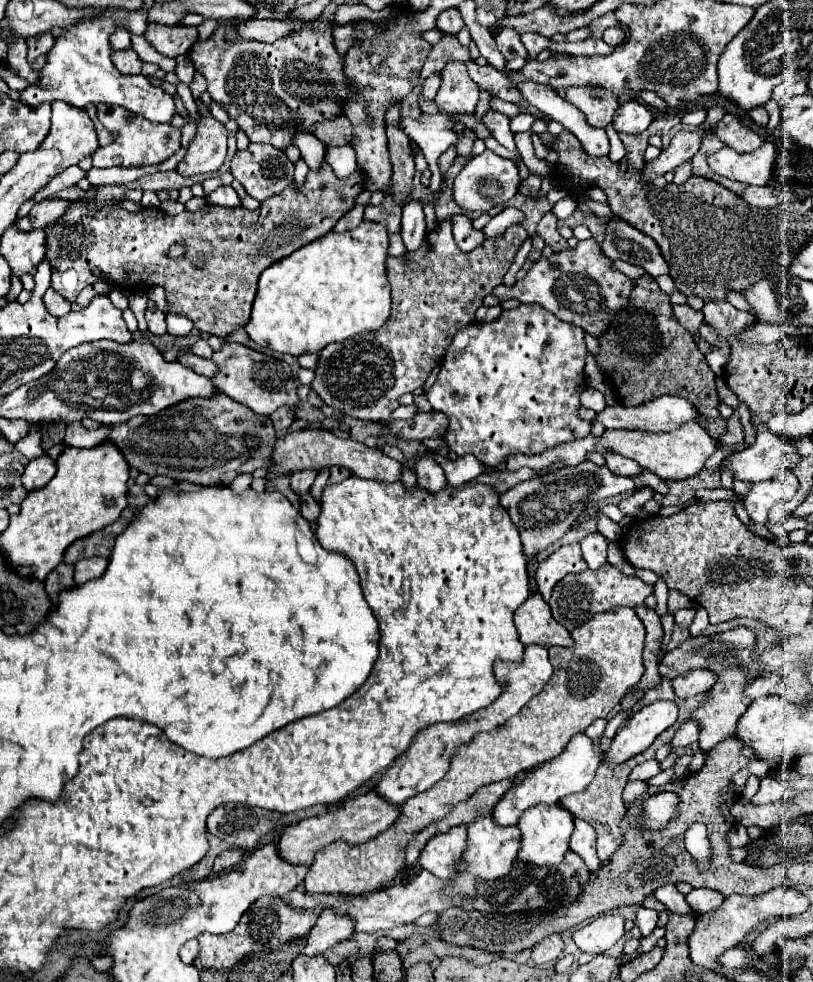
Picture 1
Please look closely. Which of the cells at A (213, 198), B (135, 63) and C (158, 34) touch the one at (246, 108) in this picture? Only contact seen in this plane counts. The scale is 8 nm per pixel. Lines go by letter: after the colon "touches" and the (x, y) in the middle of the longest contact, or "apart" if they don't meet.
A: apart
B: apart
C: touches (192, 46)

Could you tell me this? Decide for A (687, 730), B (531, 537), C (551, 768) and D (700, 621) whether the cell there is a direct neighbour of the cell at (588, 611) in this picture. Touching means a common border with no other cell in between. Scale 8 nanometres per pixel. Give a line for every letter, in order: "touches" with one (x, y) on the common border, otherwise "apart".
A: apart
B: apart
C: apart
D: apart

